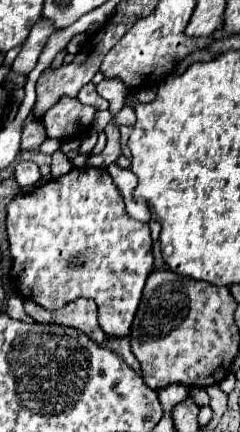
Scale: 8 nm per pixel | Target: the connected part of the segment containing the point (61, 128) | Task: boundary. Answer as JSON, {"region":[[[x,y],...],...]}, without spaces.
{"region":[[[63,97],[41,117],[45,135],[53,139],[79,137],[91,127],[95,111],[95,107],[83,105],[79,99]]]}

